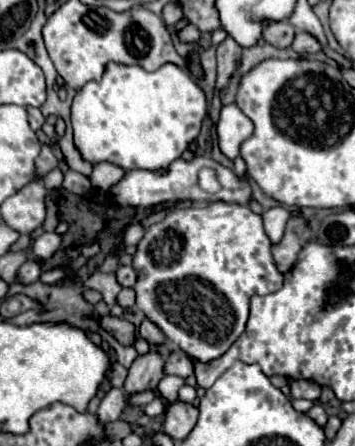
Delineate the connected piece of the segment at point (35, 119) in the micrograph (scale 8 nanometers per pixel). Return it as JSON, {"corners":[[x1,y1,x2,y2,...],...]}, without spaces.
{"corners":[[29,107,29,109,27,109,27,115,29,115,29,125,31,125,31,129,33,129,33,131,39,131,41,125,45,123,45,117,41,115,41,111,39,111,37,107]]}

